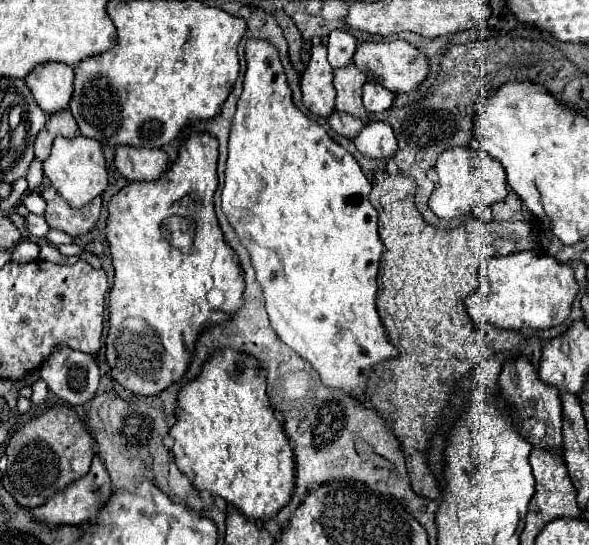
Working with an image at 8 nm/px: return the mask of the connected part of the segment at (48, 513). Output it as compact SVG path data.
M94 456L90 472L78 480L74 480L74 484L68 484L62 492L58 492L58 496L52 496L50 500L46 500L46 504L32 508L30 514L42 522L42 524L50 524L50 526L78 526L82 524L86 518L94 516L94 512L98 512L98 508L110 498L110 476L104 468L104 464L100 462L98 456Z

